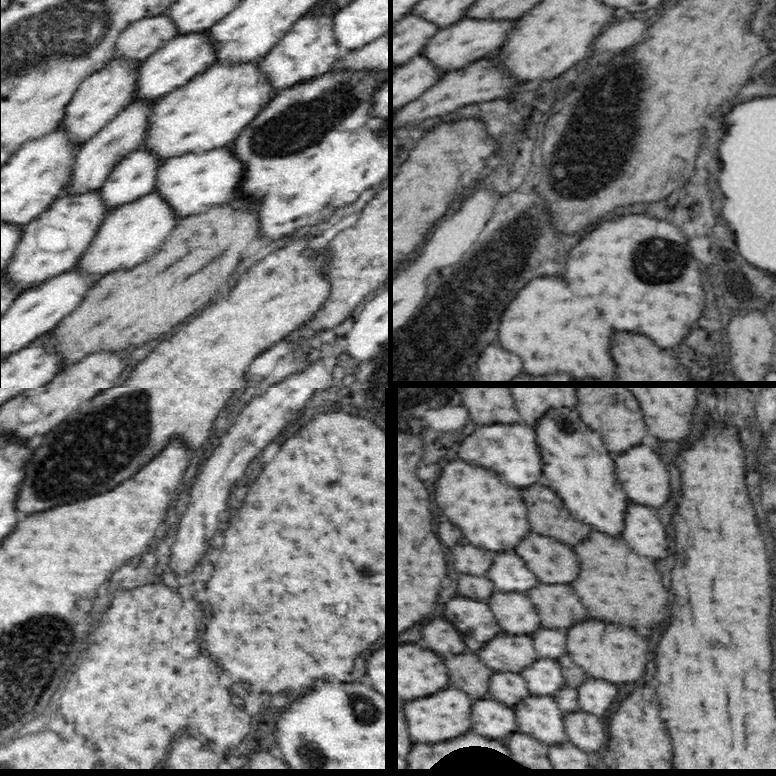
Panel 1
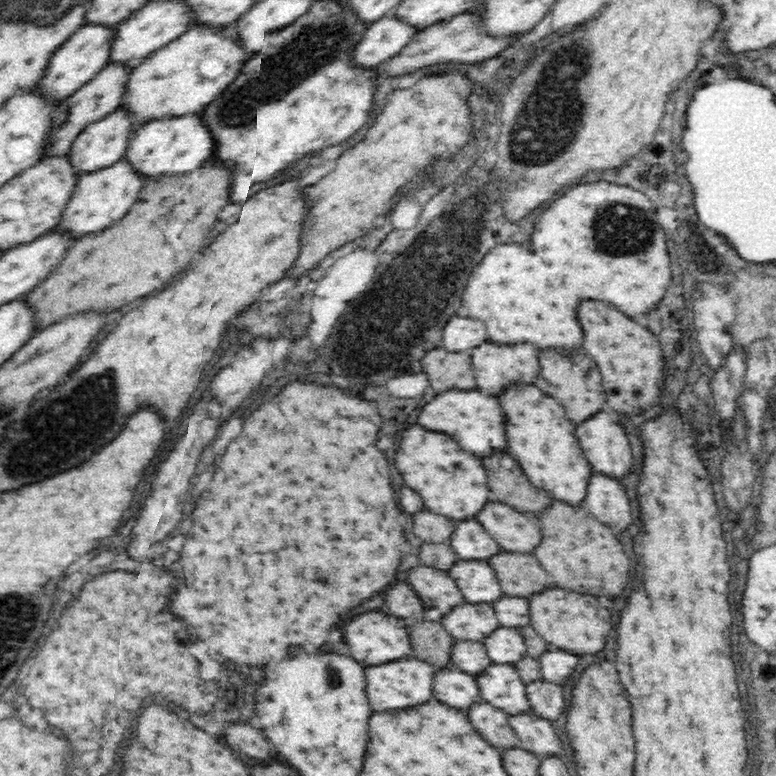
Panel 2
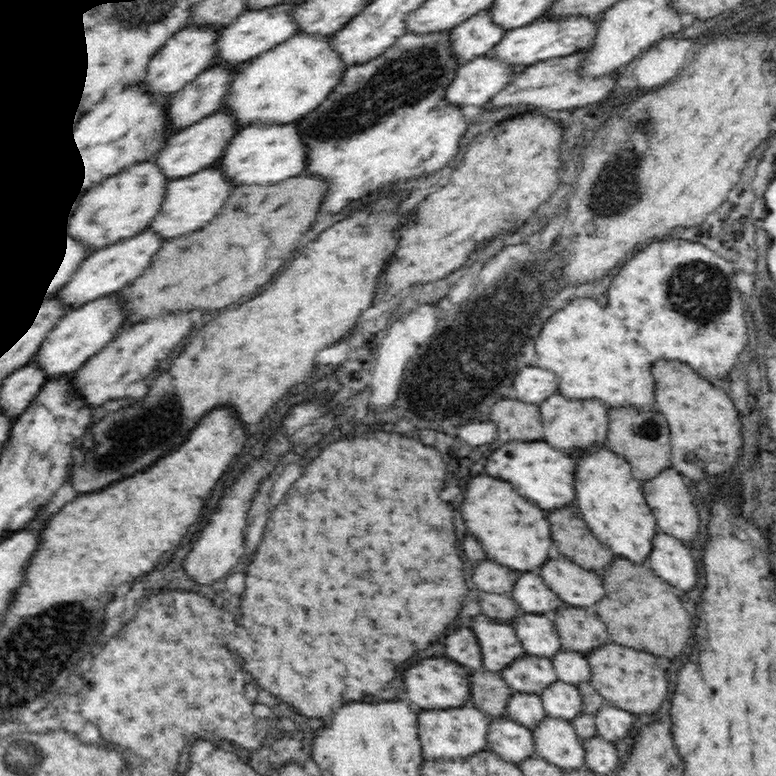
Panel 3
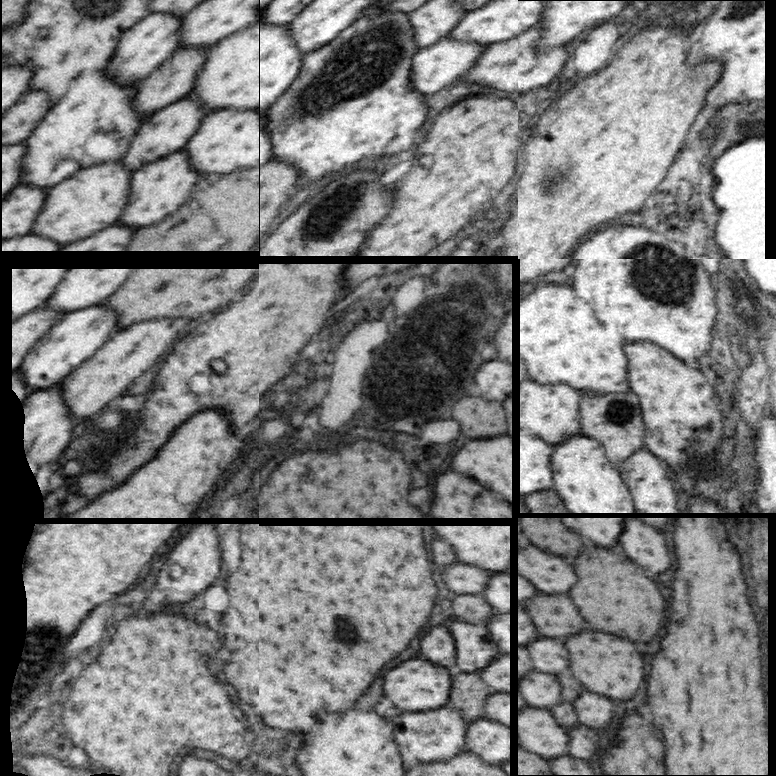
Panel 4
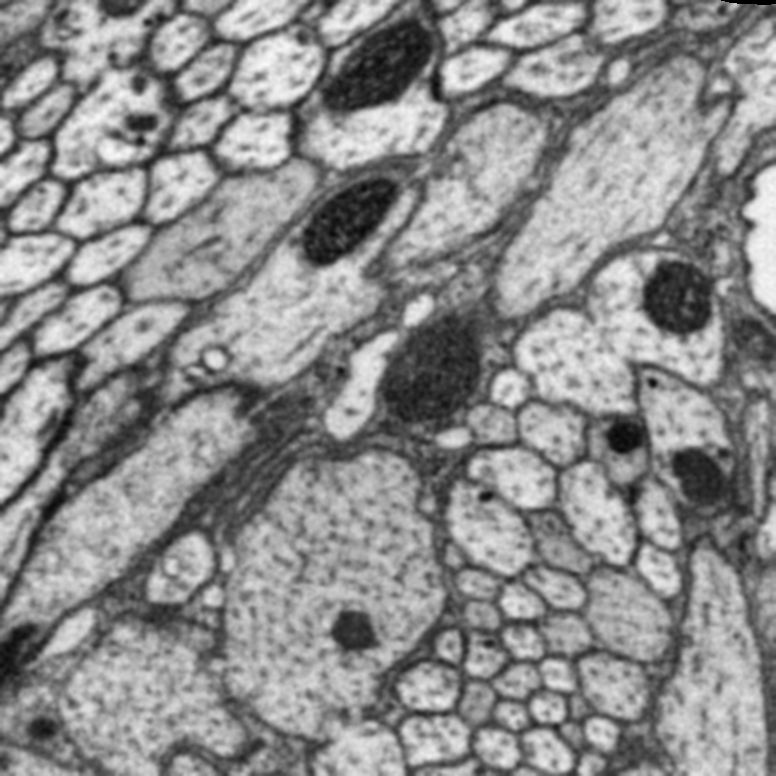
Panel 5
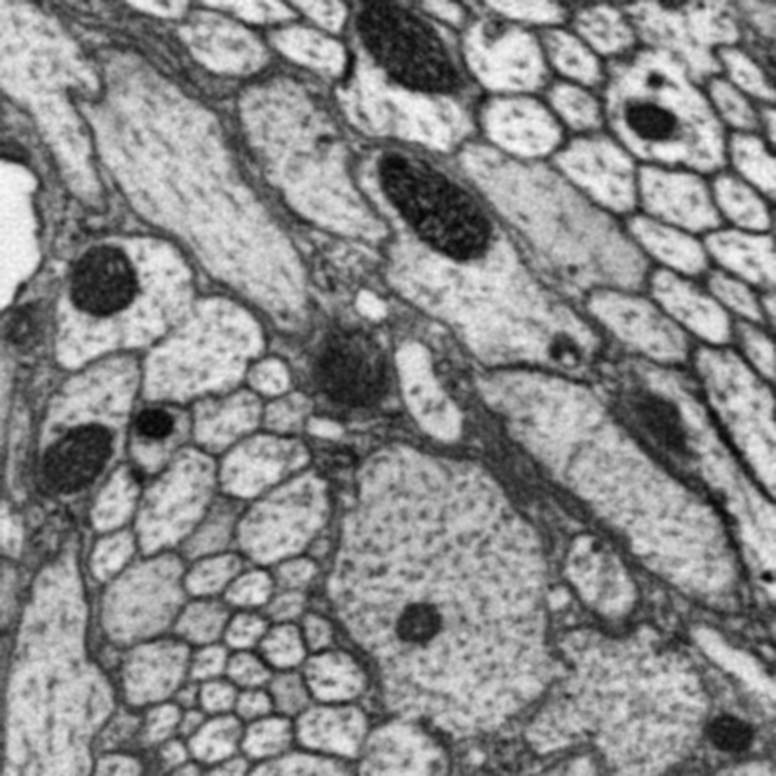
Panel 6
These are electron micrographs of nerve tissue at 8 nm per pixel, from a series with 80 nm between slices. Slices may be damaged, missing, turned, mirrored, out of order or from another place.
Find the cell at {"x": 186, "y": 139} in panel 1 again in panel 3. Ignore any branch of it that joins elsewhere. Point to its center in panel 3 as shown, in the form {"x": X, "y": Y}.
{"x": 281, "y": 86}

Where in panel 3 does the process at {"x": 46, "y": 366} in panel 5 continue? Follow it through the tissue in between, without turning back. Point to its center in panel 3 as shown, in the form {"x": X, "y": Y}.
{"x": 35, "y": 463}

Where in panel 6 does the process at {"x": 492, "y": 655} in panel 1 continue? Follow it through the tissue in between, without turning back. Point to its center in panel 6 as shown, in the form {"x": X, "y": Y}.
{"x": 243, "y": 670}

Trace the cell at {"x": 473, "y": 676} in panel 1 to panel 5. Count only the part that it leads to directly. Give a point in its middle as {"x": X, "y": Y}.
{"x": 478, "y": 698}

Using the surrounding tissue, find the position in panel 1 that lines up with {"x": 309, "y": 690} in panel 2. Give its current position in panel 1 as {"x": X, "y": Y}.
{"x": 339, "y": 724}

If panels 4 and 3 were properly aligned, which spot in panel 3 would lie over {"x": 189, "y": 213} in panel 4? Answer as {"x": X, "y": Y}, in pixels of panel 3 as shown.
{"x": 231, "y": 215}

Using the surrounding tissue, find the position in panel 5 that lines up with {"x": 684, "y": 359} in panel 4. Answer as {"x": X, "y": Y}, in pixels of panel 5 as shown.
{"x": 689, "y": 382}

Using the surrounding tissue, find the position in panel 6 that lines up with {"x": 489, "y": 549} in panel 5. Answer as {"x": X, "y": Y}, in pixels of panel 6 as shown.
{"x": 287, "y": 537}

